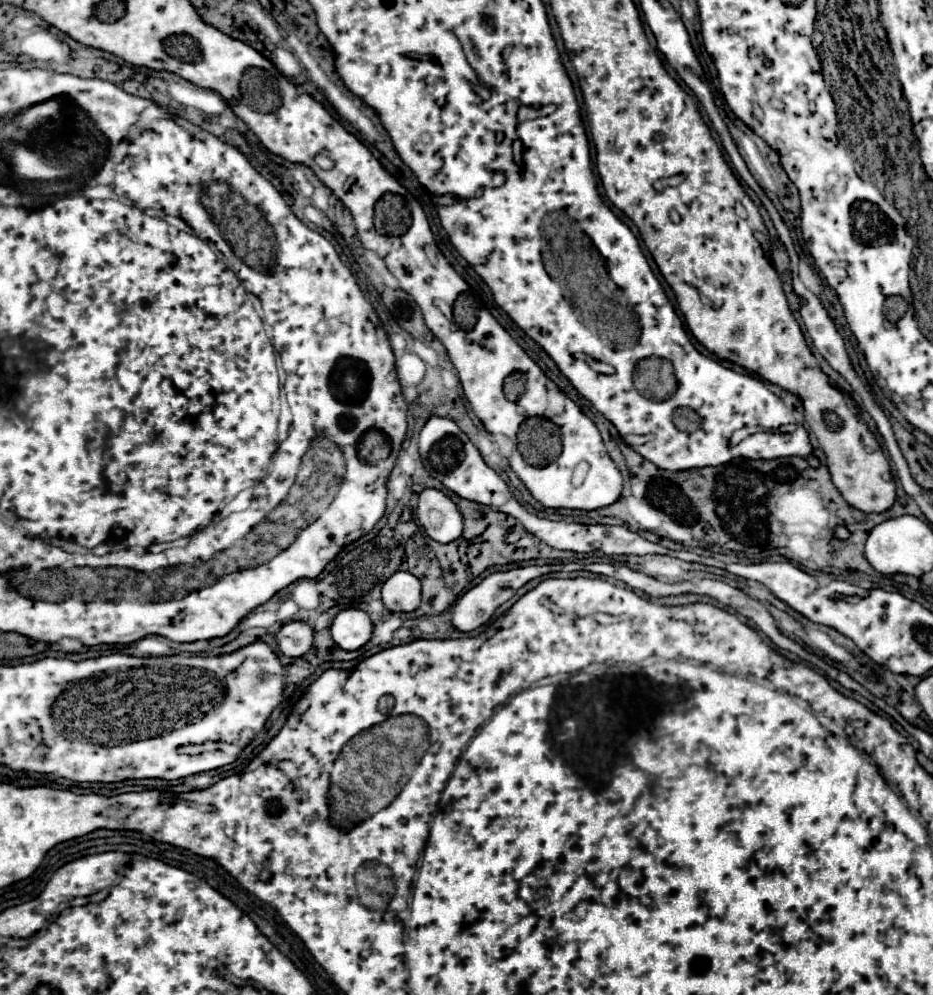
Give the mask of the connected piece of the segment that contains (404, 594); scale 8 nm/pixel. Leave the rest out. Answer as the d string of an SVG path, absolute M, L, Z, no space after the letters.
M397 571L385 581L381 599L389 611L415 611L421 603L421 583L407 571Z

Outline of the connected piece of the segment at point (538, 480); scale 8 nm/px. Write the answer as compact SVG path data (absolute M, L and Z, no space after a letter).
M571 399L565 401L565 413L559 417L551 417L551 421L563 431L563 453L559 455L559 459L555 459L549 467L537 469L527 465L521 453L515 449L509 459L511 469L531 491L531 495L545 507L593 511L613 505L621 497L623 477L611 457L607 457L603 439L595 423L587 415L583 415Z

